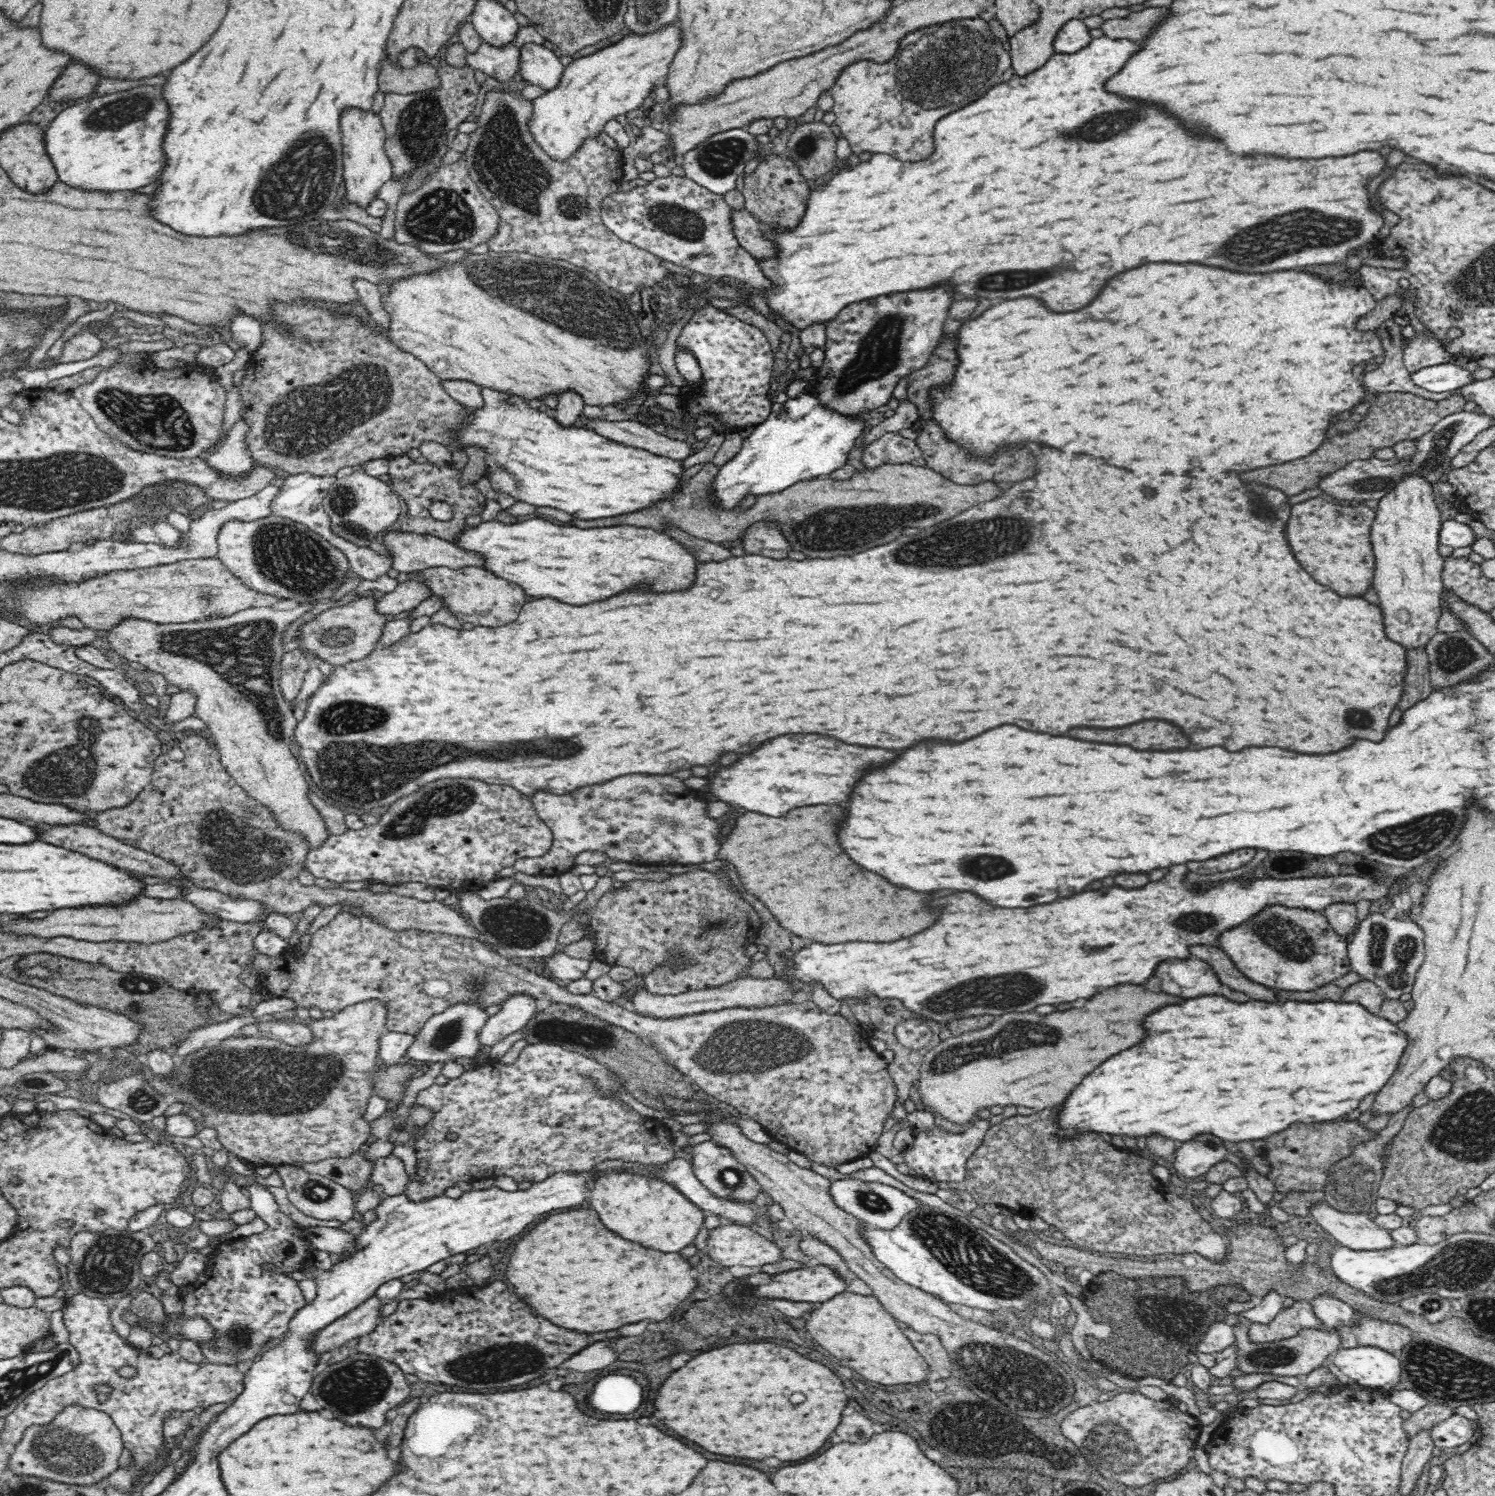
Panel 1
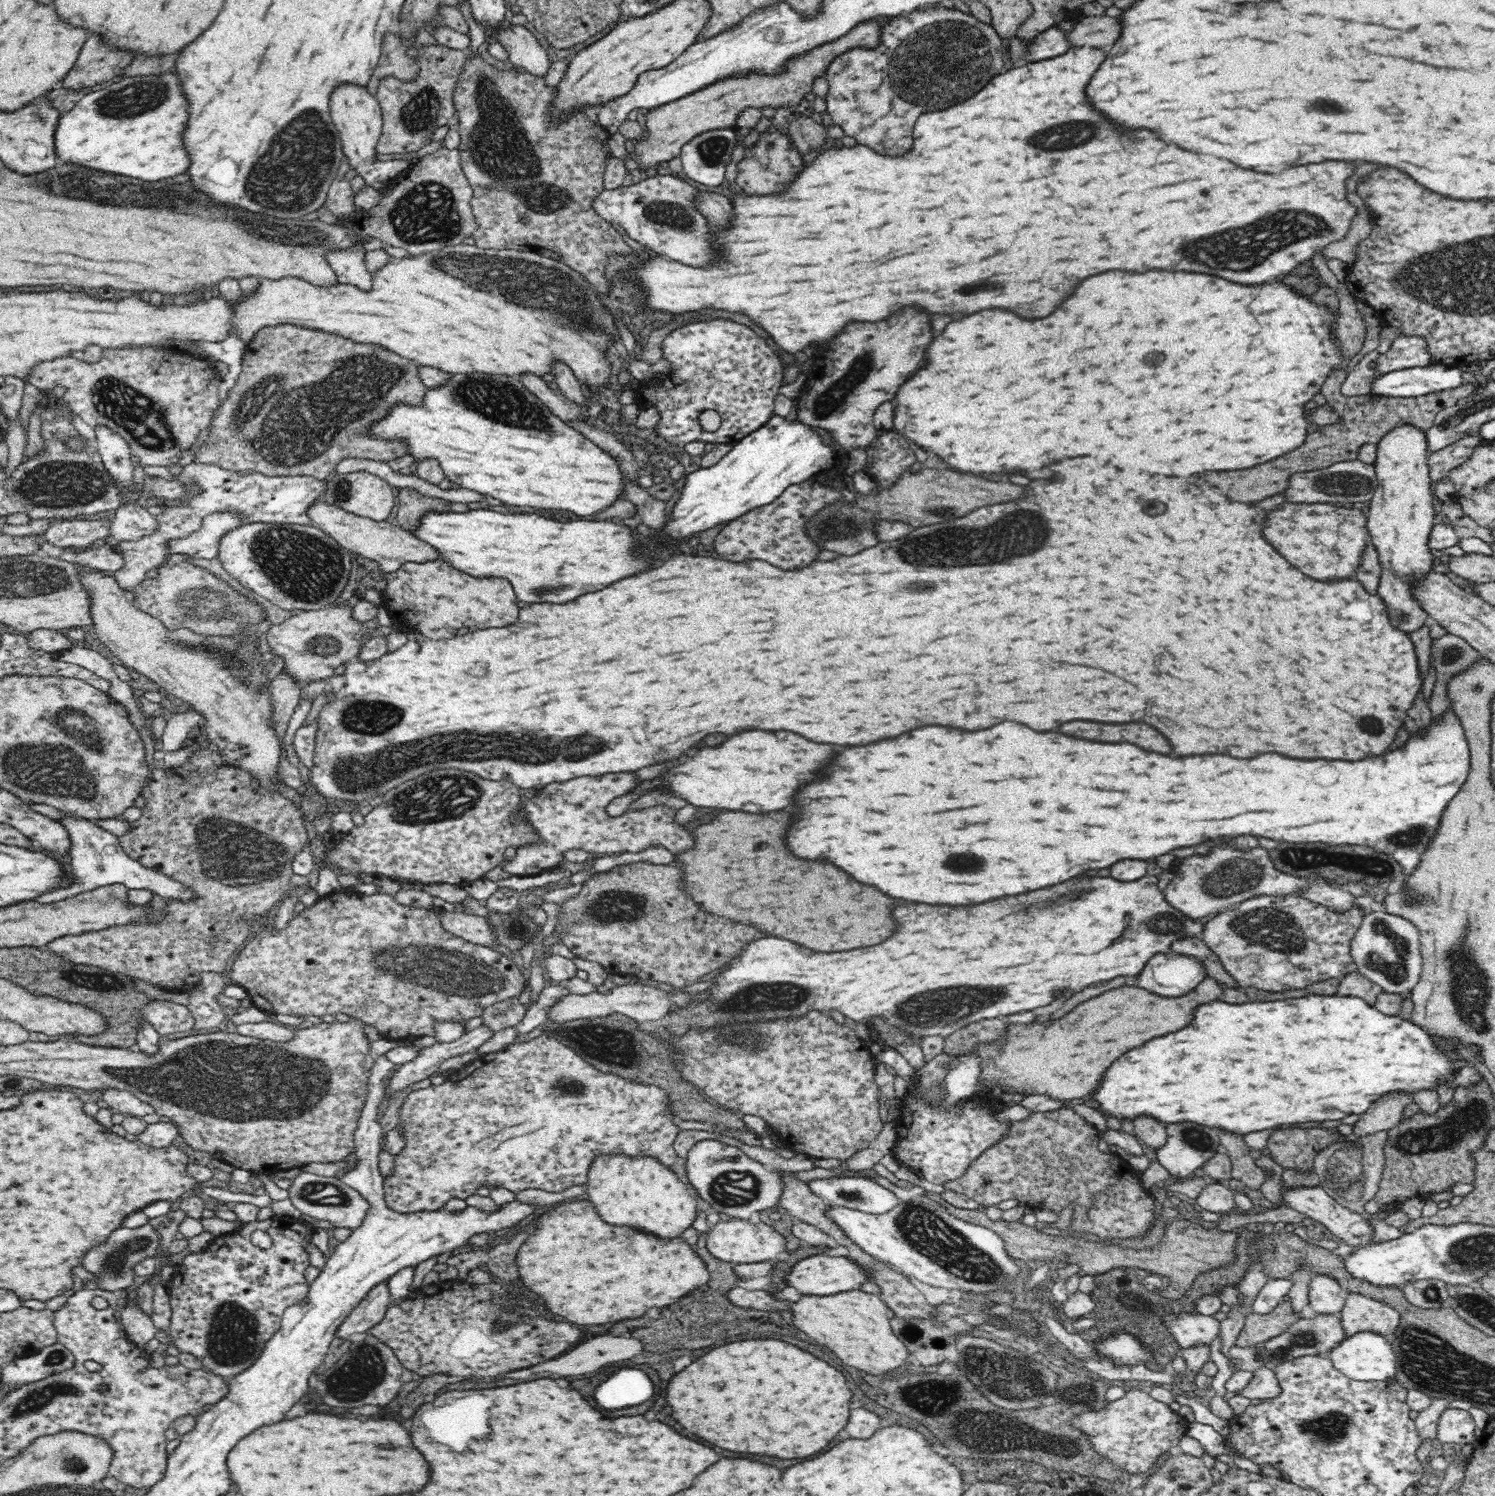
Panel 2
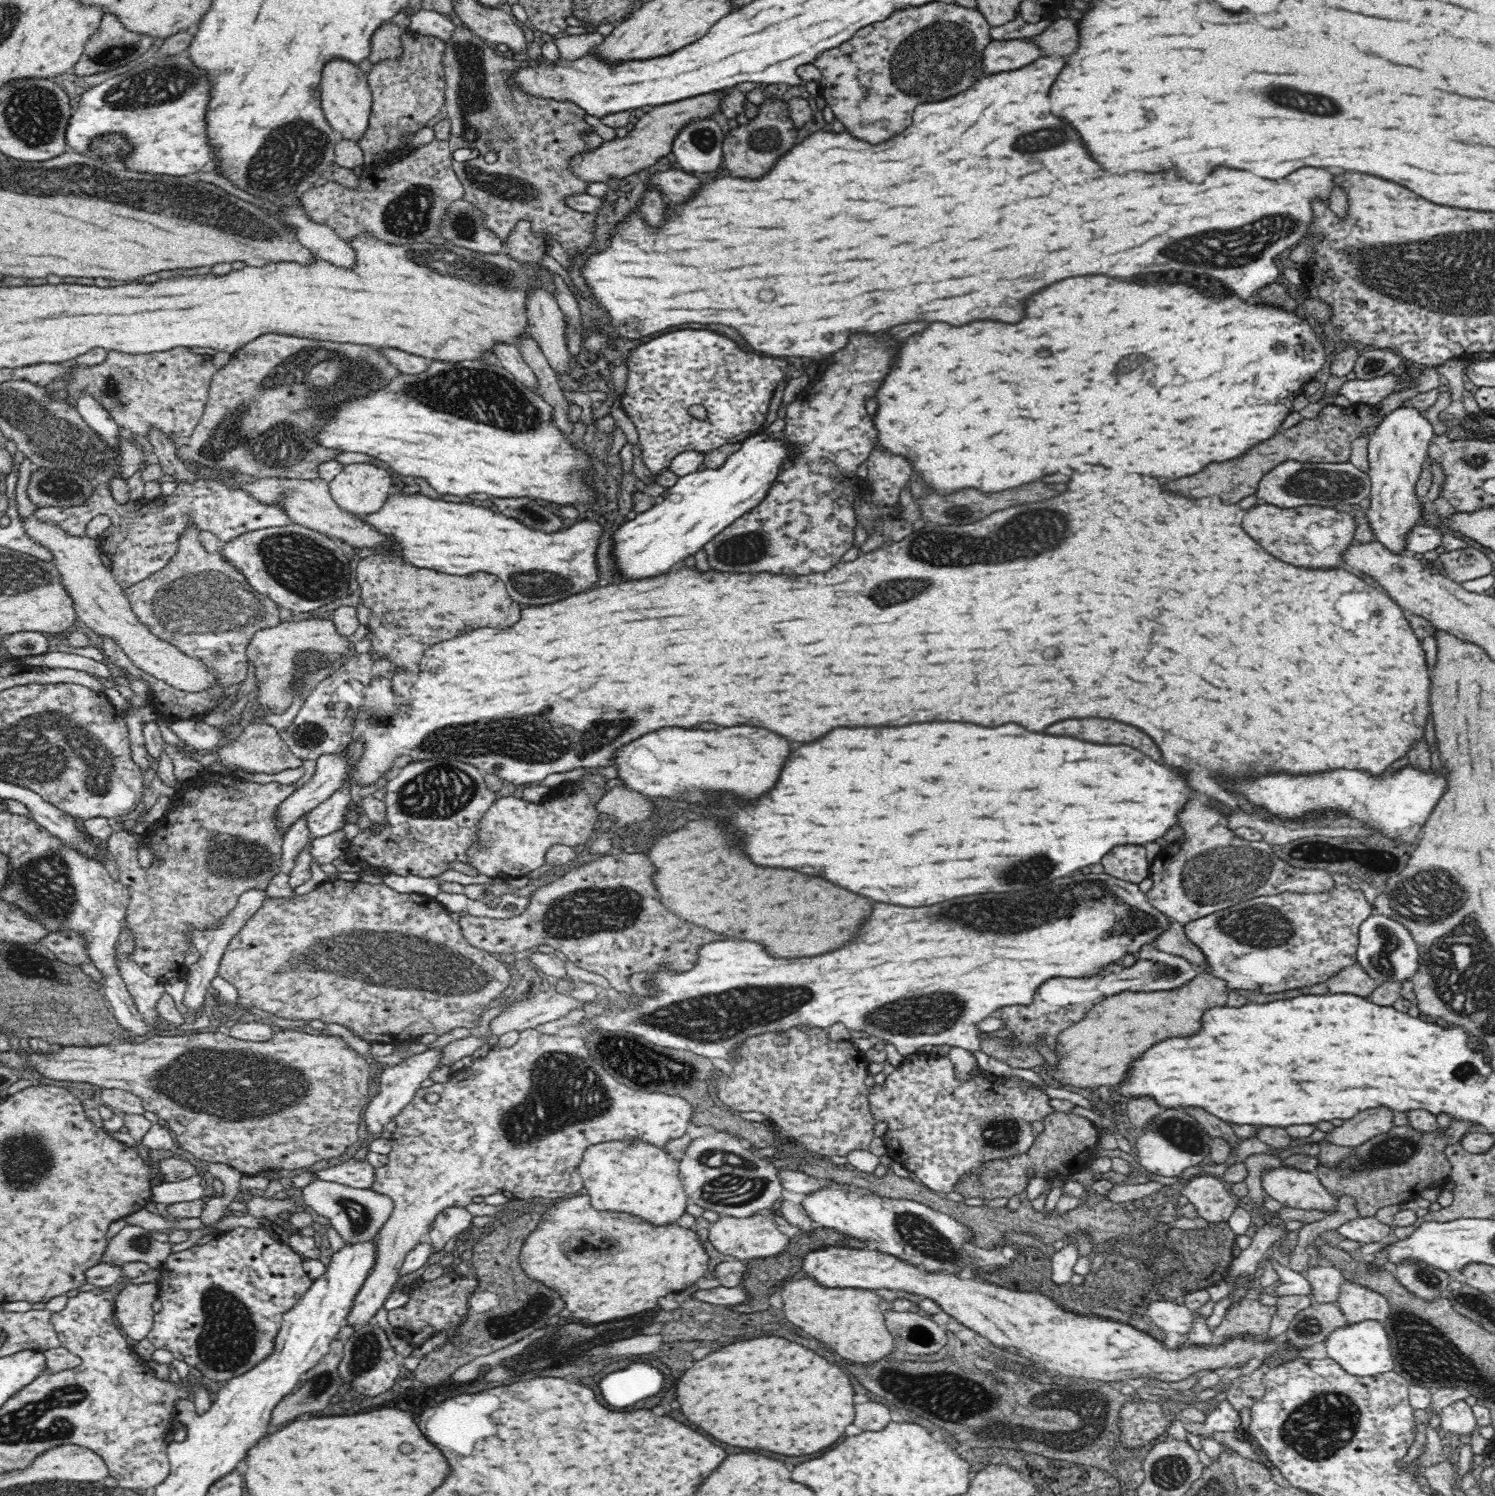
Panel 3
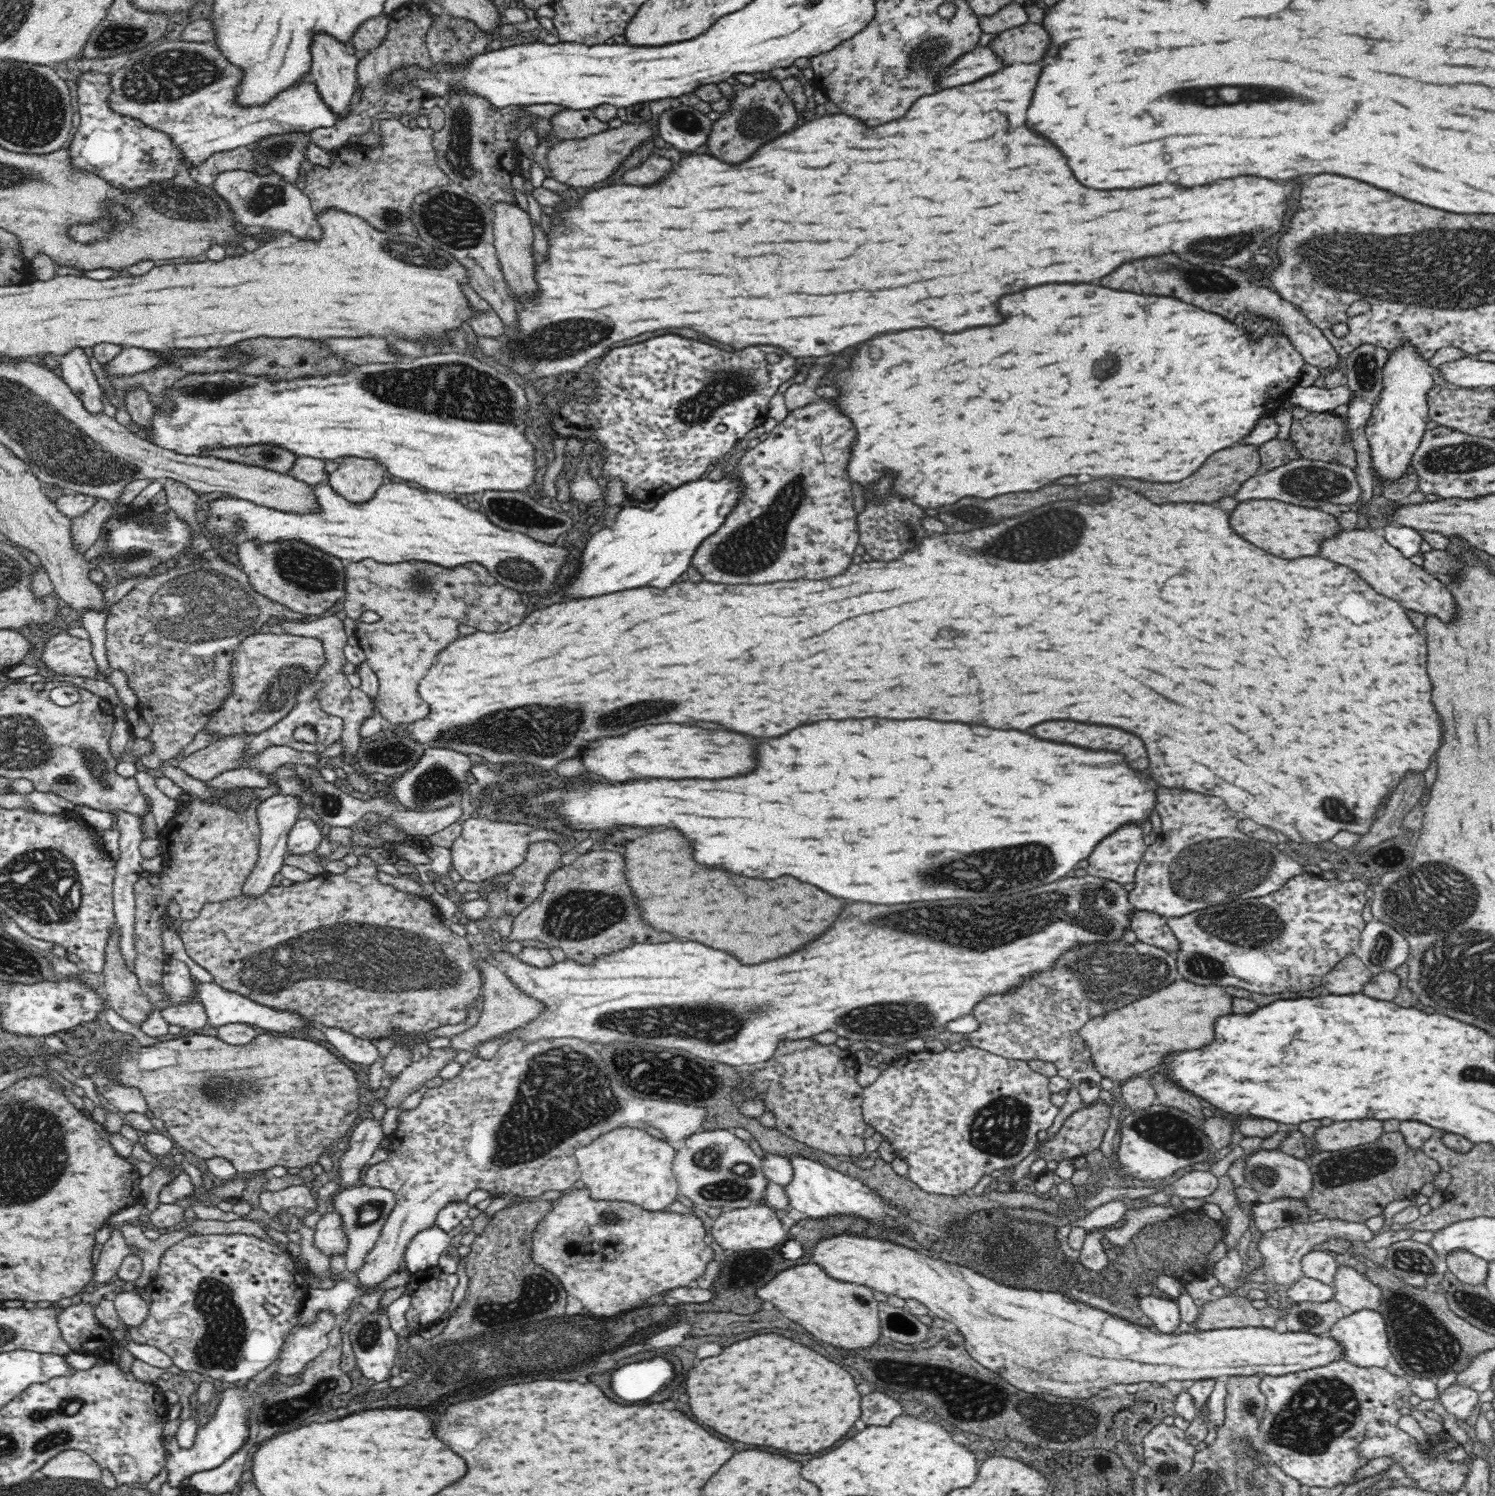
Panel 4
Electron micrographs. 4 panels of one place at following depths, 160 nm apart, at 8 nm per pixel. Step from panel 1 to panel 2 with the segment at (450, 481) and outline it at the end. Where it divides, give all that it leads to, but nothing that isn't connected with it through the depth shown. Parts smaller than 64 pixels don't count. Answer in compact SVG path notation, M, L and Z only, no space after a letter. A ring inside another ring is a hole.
M410 488L400 489L398 494L398 512L396 512L396 524L404 530L414 528L426 511L449 512L448 501L424 496Z

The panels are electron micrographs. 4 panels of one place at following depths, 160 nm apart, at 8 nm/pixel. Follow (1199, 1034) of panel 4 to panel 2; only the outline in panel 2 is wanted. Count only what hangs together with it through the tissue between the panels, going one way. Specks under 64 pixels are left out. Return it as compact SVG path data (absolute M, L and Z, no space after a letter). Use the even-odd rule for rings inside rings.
M1209 976L1190 994L1178 998L1162 998L1142 988L1122 986L1078 1004L1064 1018L1048 1024L1048 1028L1046 1022L1010 1025L1003 1047L996 1043L979 1044L972 1053L983 1060L981 1082L985 1080L992 1086L1005 1086L1026 1095L1046 1094L1062 1101L1082 1098L1102 1084L1110 1064L1124 1052L1156 1036L1186 1028L1200 1004L1220 998L1222 986ZM1134 1010L1146 1010L1146 1014L1136 1014Z

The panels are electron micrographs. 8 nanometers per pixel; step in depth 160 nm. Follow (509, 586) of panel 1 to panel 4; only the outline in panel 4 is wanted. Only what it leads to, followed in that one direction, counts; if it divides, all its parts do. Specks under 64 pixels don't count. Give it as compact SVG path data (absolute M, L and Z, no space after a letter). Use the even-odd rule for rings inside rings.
M371 558L358 562L346 562L346 580L344 580L344 600L342 617L357 621L352 642L355 642L366 655L366 662L378 677L378 690L375 706L385 725L404 726L422 720L430 714L430 706L418 694L418 684L432 666L432 660L456 640L456 630L460 624L478 628L482 632L504 632L512 626L522 624L526 606L520 600L518 592L500 586L490 572L474 562L460 564L454 568L444 568L425 560L406 560L394 564L379 563ZM364 612L376 612L380 619L371 624L362 623L358 618Z

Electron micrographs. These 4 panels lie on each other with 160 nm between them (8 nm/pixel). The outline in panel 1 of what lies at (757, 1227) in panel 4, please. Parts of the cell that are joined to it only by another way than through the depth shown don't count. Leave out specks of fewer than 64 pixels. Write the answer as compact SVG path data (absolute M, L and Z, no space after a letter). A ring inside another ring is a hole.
M731 1224L708 1229L707 1252L724 1266L764 1266L782 1259L782 1249L774 1241L747 1225Z

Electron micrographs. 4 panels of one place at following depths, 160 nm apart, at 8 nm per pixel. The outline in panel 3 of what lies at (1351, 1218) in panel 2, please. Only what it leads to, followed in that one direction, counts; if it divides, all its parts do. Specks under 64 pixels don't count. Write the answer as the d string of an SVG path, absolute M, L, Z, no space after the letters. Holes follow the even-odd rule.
M1282 1164L1261 1171L1261 1186L1266 1194L1293 1209L1336 1211L1337 1199L1321 1184L1314 1172Z

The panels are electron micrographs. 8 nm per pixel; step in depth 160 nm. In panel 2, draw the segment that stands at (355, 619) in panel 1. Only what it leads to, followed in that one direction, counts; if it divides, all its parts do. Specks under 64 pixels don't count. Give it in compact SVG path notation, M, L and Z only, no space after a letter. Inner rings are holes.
M344 604L340 607L332 606L315 611L301 611L280 624L270 626L264 636L266 636L267 645L271 650L270 653L282 657L284 660L282 673L290 675L298 685L305 685L322 679L327 680L334 676L334 669L338 668L340 664L355 662L363 645L357 638L360 636L360 630L362 630L362 623L352 619L352 607Z

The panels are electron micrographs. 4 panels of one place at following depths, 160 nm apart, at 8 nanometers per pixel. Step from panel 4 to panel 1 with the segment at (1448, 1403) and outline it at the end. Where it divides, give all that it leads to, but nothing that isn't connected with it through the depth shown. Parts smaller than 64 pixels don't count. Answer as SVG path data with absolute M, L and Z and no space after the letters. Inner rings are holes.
M1456 1413L1446 1420L1442 1420L1431 1429L1431 1437L1435 1446L1444 1450L1449 1448L1457 1448L1460 1444L1472 1440L1477 1426L1473 1422L1459 1416Z

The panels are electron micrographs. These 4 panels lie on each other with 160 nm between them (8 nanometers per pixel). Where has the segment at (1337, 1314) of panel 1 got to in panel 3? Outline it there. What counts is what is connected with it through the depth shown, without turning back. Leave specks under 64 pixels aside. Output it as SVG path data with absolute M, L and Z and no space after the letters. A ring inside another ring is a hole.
M1321 1263L1308 1268L1305 1277L1310 1281L1312 1287L1313 1302L1322 1303L1336 1300L1344 1280L1343 1275L1329 1263Z

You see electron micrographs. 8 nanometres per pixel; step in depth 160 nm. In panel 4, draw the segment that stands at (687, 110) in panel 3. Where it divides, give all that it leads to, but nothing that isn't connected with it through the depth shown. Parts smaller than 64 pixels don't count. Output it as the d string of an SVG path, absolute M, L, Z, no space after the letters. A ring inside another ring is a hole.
M625 123L618 128L610 127L604 132L588 136L588 138L550 143L550 148L546 152L546 165L548 165L548 171L551 172L550 177L573 188L590 188L596 182L602 182L608 178L636 146L652 140L652 136L657 135L654 134L652 128L654 126L650 126L649 123Z

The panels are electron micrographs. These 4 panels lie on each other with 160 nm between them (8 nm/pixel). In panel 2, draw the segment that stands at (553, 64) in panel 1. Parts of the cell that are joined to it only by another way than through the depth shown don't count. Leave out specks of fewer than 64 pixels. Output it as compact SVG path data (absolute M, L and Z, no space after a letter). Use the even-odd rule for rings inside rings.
M500 22L492 28L486 26L485 30L491 31L496 41L506 49L514 67L524 68L536 76L546 76L551 63L544 47L524 25L509 23L505 26L506 23Z

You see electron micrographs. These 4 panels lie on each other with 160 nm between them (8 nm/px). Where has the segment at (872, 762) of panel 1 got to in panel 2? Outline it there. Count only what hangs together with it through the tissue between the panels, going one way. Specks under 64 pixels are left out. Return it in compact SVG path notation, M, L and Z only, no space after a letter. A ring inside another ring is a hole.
M746 730L746 732L740 732L740 734L734 734L730 736L722 746L702 746L702 748L694 748L694 752L688 752L676 760L672 760L672 766L668 768L666 774L662 774L662 782L664 786L661 786L661 790L666 790L680 799L684 798L686 802L694 804L694 806L700 806L700 808L724 808L724 810L742 810L742 812L752 812L752 814L758 814L758 812L774 812L774 810L780 810L784 806L790 806L794 804L794 794L796 790L800 788L800 784L808 782L814 778L814 774L818 770L822 770L824 766L830 764L830 758L832 758L832 752L834 752L834 746L832 744L816 744L816 742L810 742L794 732L762 732L762 730Z

